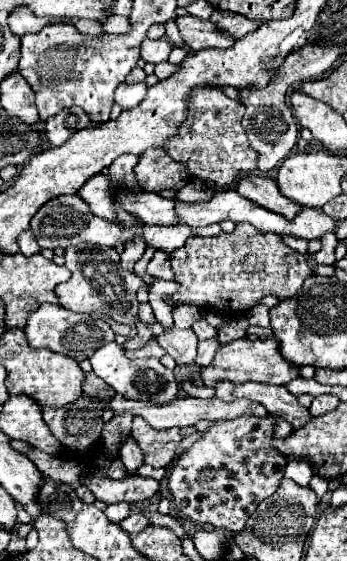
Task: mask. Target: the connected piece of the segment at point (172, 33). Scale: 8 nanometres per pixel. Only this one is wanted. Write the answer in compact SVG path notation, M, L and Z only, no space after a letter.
M173 20L165 22L165 28L167 28L167 40L173 42L173 46L181 46L181 48L185 48L185 40L181 38L181 34L179 34L177 26L173 24Z

